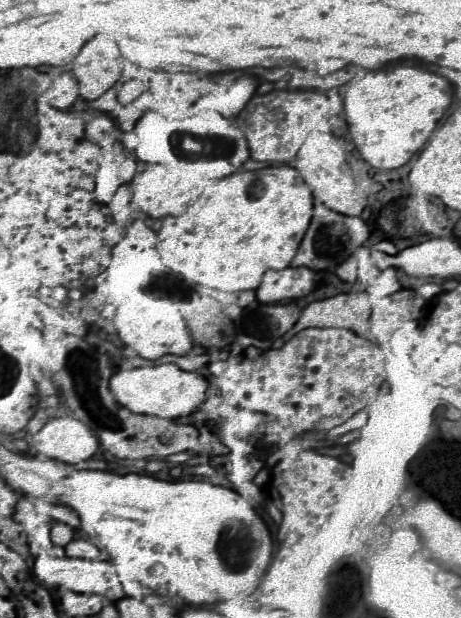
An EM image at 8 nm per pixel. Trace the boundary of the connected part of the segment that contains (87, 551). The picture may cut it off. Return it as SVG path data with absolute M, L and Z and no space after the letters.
M75 539L75 541L71 541L71 543L65 547L65 553L67 553L69 557L81 557L81 559L97 559L97 557L99 557L99 549L97 549L93 543L85 541L85 539Z

